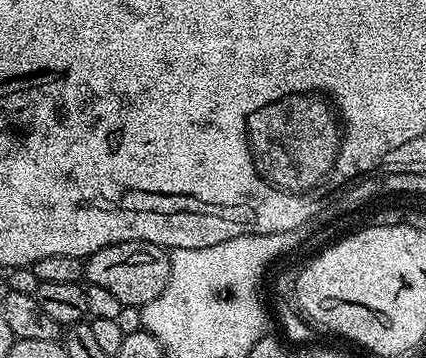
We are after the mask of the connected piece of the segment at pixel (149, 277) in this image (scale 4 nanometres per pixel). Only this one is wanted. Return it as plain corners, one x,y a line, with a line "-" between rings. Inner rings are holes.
120,242
107,248
99,248
99,252
84,259
84,281
91,286
104,288
117,297
122,306
143,307
163,288
167,288
169,279
169,254
165,247
150,242

